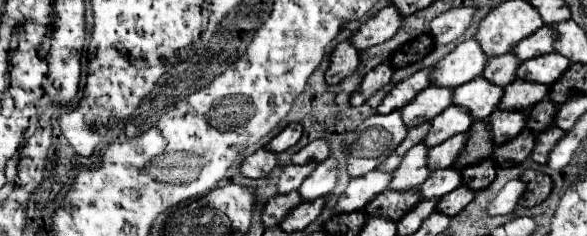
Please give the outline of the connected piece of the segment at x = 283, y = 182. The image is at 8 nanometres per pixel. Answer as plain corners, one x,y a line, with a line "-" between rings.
311,161
311,165
285,165
281,171
281,177
277,181
277,189
279,193
291,193
297,191
299,185
309,177
311,169
315,169
315,161

